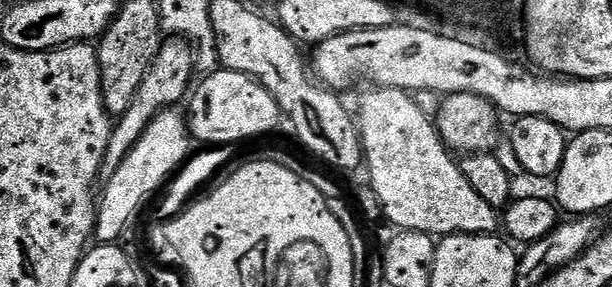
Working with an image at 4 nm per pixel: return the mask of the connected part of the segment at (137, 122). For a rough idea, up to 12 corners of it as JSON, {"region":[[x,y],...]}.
{"region":[[163,40],[102,156],[115,173],[150,122],[192,85],[191,42]]}

